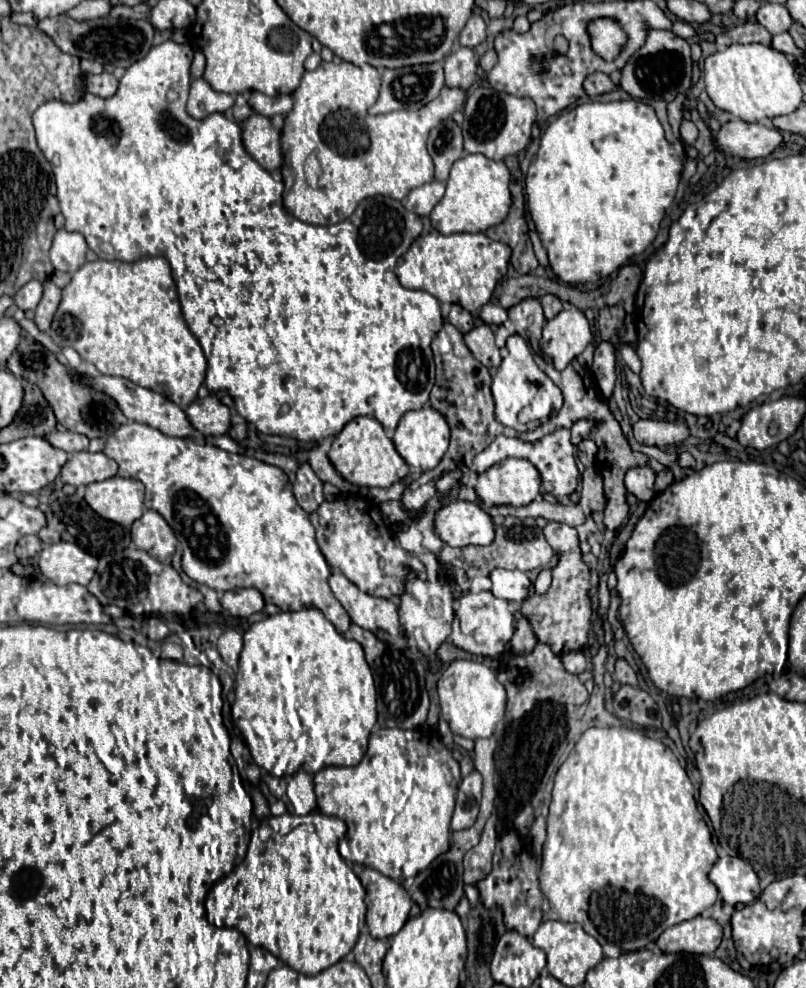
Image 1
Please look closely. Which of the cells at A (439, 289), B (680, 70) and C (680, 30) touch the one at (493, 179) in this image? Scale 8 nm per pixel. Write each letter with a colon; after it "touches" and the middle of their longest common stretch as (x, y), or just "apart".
A: touches (458, 232)
B: apart
C: apart

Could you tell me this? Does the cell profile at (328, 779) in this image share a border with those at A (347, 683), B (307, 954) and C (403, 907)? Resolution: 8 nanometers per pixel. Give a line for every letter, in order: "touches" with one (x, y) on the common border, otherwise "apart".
A: touches (350, 765)
B: touches (335, 817)
C: touches (383, 873)

